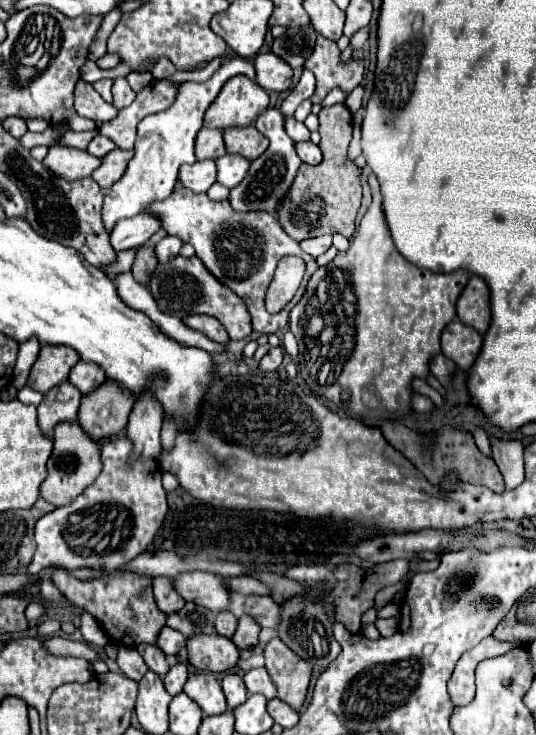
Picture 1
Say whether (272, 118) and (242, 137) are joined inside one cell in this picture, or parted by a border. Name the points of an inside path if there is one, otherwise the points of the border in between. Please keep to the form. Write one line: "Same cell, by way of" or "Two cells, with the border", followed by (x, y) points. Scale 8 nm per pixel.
Two cells, with the border (251, 161), (264, 154), (269, 146), (268, 138), (255, 125)

